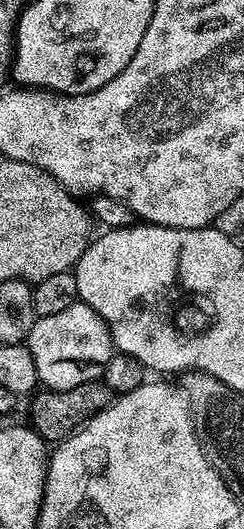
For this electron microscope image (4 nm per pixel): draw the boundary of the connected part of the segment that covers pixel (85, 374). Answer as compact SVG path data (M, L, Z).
M80 301L73 303L71 309L51 313L51 317L37 318L27 346L31 357L35 357L38 380L50 391L75 389L75 385L100 380L107 361L115 353L113 338L105 322Z

